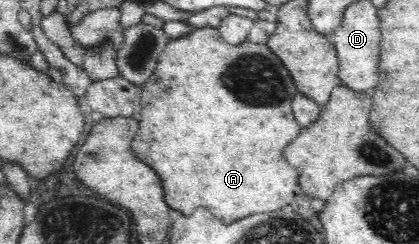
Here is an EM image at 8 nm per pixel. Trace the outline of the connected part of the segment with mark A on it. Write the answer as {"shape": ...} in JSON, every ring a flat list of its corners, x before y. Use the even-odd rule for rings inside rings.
{"shape":[[194,28,181,38,170,40,165,45,154,73,146,83,142,84,141,90,141,119,138,120,140,127,132,140,131,150,139,160,149,164,161,176,165,200,173,210,179,210,179,212,183,212,183,215,189,216,189,212,195,212,195,208,203,206,203,208,209,208,209,212,213,212,219,220,225,220,229,224,229,222,241,220,249,214,275,212,275,210,279,210,287,204,287,200,291,198,291,194,297,186,297,178,300,177,299,171,295,170,295,167,283,158,285,146,291,144,302,130,302,126,295,120,291,108,291,102,293,102,293,97,298,90,291,73,287,70,283,61,268,47,267,43,257,44,252,41,245,41,235,46,223,40,218,28]]}

